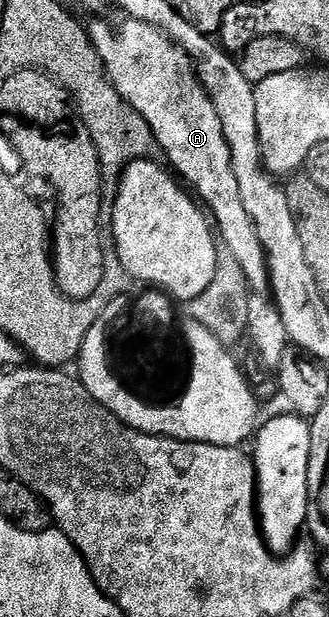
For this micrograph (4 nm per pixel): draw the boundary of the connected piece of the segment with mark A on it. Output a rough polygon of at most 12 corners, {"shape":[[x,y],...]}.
{"shape":[[127,17],[88,30],[107,78],[270,285],[228,141],[189,56]]}

